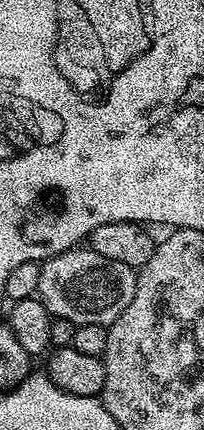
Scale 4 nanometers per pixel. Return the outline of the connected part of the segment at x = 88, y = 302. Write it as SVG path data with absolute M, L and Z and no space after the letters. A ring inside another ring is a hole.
M91 248L66 250L45 259L40 265L40 284L36 295L55 318L68 320L73 326L100 324L109 328L132 304L136 292L136 270L117 260L108 260Z

